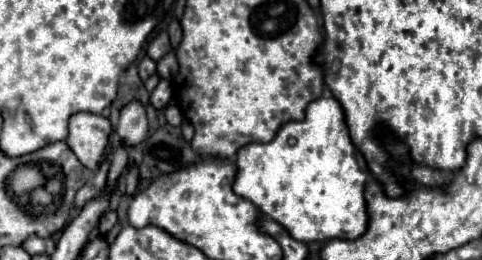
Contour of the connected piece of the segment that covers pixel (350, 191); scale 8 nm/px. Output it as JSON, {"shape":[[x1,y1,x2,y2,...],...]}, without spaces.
{"shape":[[317,98,305,108,305,118,283,124,271,142,251,142,237,152,237,176,233,192,251,200,267,218,279,222,295,240,325,242,333,238,355,240,367,230,365,182,369,170,363,170,359,150,351,142,345,126,343,108,335,98]]}

